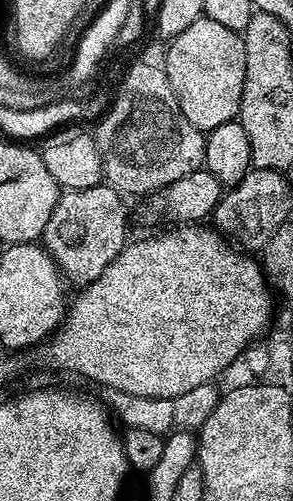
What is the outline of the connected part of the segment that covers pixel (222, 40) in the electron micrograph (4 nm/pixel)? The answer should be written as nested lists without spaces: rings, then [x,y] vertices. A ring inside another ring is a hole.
[[[201,17],[177,38],[167,43],[162,69],[174,88],[182,116],[205,132],[233,121],[242,104],[242,84],[246,80],[246,48],[237,31],[218,24],[218,20]]]

